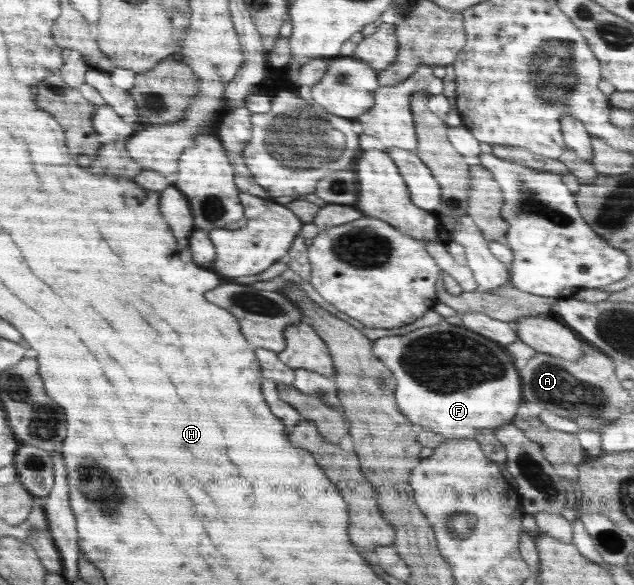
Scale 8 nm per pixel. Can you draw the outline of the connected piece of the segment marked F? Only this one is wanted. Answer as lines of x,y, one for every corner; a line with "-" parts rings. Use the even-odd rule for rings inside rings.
446,321
438,325
431,325
428,327
421,327
407,333
406,335
391,335
390,337
383,337
373,342
371,347
372,353
391,371
396,380
395,400
399,410
408,417
412,423
422,425
424,429
436,431
436,433
444,435
446,439
474,439
478,431
488,429
495,433
501,425
511,422
515,413
518,411
523,399
522,382
519,374
519,364
515,362
514,357
506,351
506,348
498,342
488,339
471,329
464,326
448,324

